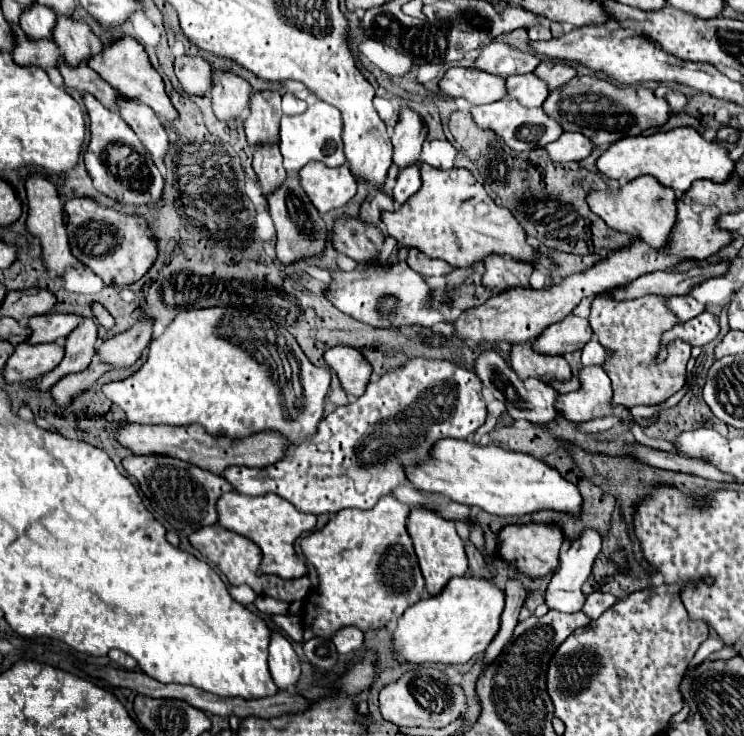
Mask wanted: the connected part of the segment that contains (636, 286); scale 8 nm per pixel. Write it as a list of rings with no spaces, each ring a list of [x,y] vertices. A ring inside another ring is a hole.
[[[717,261],[713,265],[705,265],[705,267],[693,267],[685,273],[679,271],[655,271],[649,275],[643,275],[641,279],[635,279],[633,283],[613,289],[611,297],[615,299],[637,299],[641,295],[663,295],[663,297],[671,297],[671,295],[687,295],[693,287],[701,285],[703,281],[711,279],[711,277],[719,277],[727,273],[727,261]]]

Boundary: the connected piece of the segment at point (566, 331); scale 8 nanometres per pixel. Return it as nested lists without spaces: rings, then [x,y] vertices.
[[[567,315],[563,321],[549,325],[533,343],[533,349],[545,355],[565,355],[577,349],[591,339],[591,327],[587,319],[577,315]]]

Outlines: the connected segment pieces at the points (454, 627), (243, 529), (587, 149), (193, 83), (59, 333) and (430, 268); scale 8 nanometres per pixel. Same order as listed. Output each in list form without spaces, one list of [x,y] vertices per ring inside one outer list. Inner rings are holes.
[[[453,577],[437,597],[421,599],[399,619],[393,633],[395,651],[409,663],[467,663],[485,651],[501,625],[505,593],[481,577]]]
[[[237,491],[225,493],[217,501],[217,511],[219,511],[219,525],[241,533],[243,537],[249,537],[255,541],[261,551],[263,551],[263,561],[261,561],[261,575],[277,575],[281,579],[295,579],[303,577],[309,573],[307,565],[299,559],[295,553],[295,541],[305,533],[315,527],[315,517],[297,511],[289,501],[285,501],[279,495],[267,493],[263,497],[247,497]]]
[[[563,133],[557,141],[545,147],[553,161],[581,161],[591,155],[593,143],[581,133]]]
[[[177,57],[175,75],[189,95],[203,95],[211,91],[211,65],[203,57]]]
[[[47,313],[31,317],[27,323],[29,329],[33,331],[29,343],[53,343],[65,339],[81,321],[83,321],[81,315],[69,313]]]
[[[409,249],[409,255],[407,255],[407,265],[421,273],[421,275],[447,275],[451,271],[451,265],[441,261],[441,259],[431,259],[427,255],[421,255],[419,251],[413,251]]]

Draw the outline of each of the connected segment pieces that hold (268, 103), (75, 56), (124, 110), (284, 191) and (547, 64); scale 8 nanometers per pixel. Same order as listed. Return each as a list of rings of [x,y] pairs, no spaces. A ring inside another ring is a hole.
[[[257,91],[249,101],[245,133],[251,147],[277,141],[277,123],[281,119],[281,95],[277,91]]]
[[[57,15],[53,39],[63,51],[63,57],[67,59],[69,65],[87,61],[91,55],[103,51],[103,43],[93,35],[89,25],[69,15]]]
[[[119,99],[117,113],[121,119],[137,133],[139,141],[147,147],[147,151],[155,159],[163,159],[167,149],[169,149],[169,139],[167,133],[159,121],[159,117],[153,113],[151,107],[145,107],[137,101],[129,99]]]
[[[287,175],[285,183],[267,195],[267,207],[277,231],[277,259],[283,265],[291,265],[301,257],[317,255],[323,251],[329,235],[323,219],[319,217],[317,209],[313,207],[307,193],[303,191],[299,183],[299,175]]]
[[[543,61],[537,67],[535,75],[539,79],[543,79],[545,83],[549,83],[551,89],[559,89],[567,81],[571,81],[577,75],[577,71],[575,71],[575,67],[571,63],[565,63],[565,61]]]

